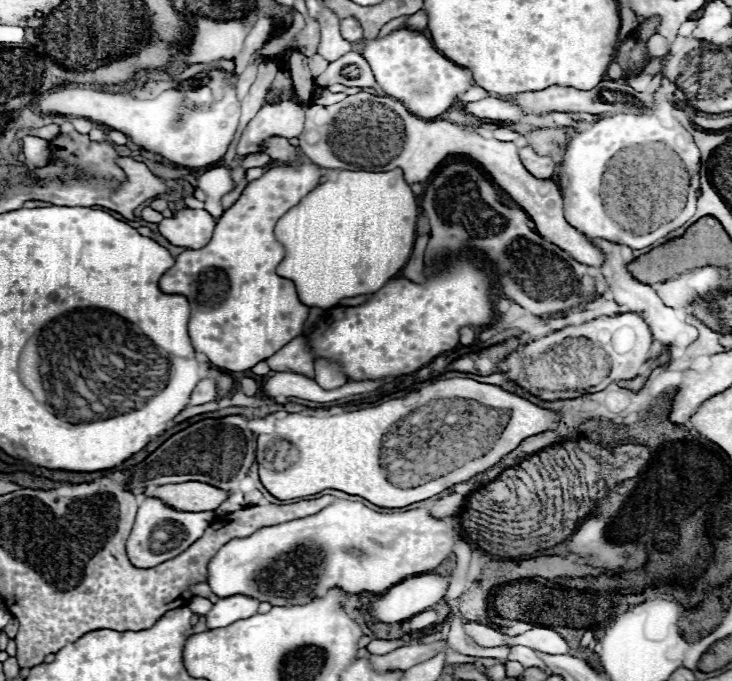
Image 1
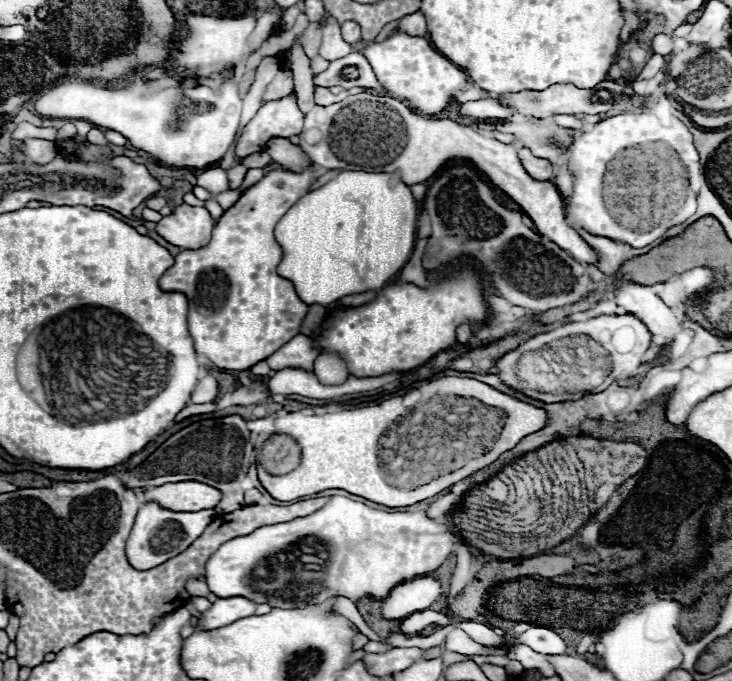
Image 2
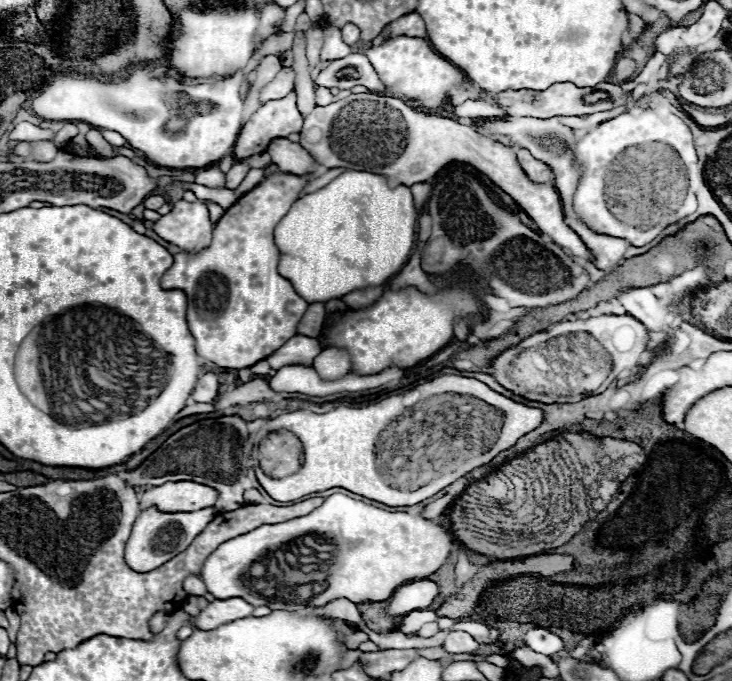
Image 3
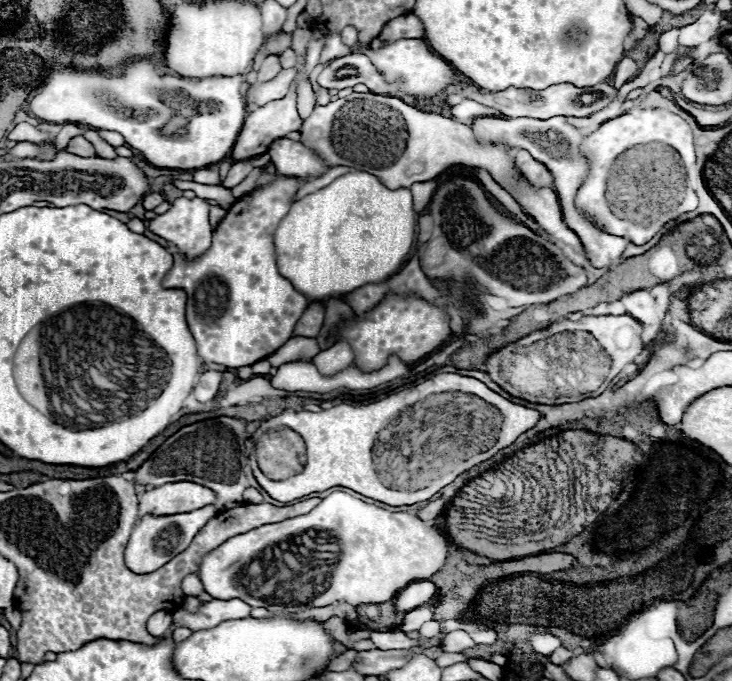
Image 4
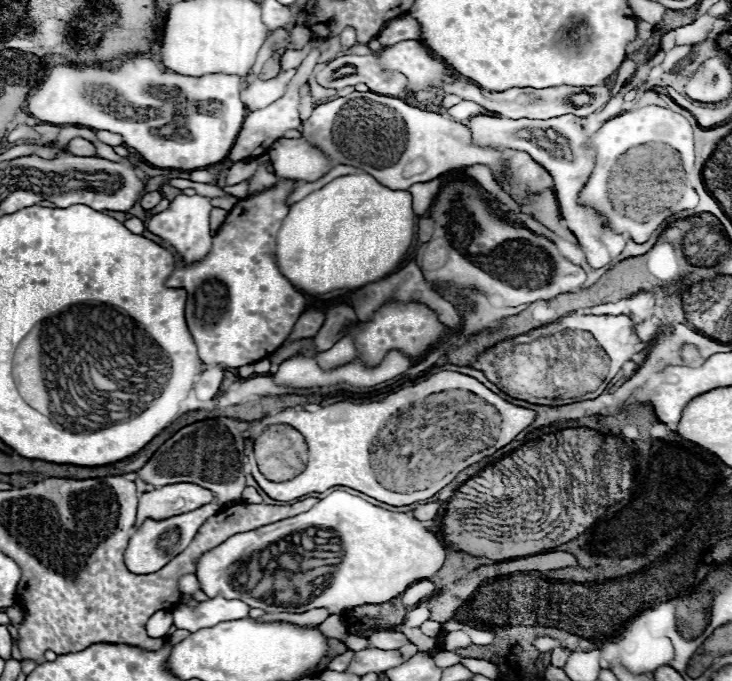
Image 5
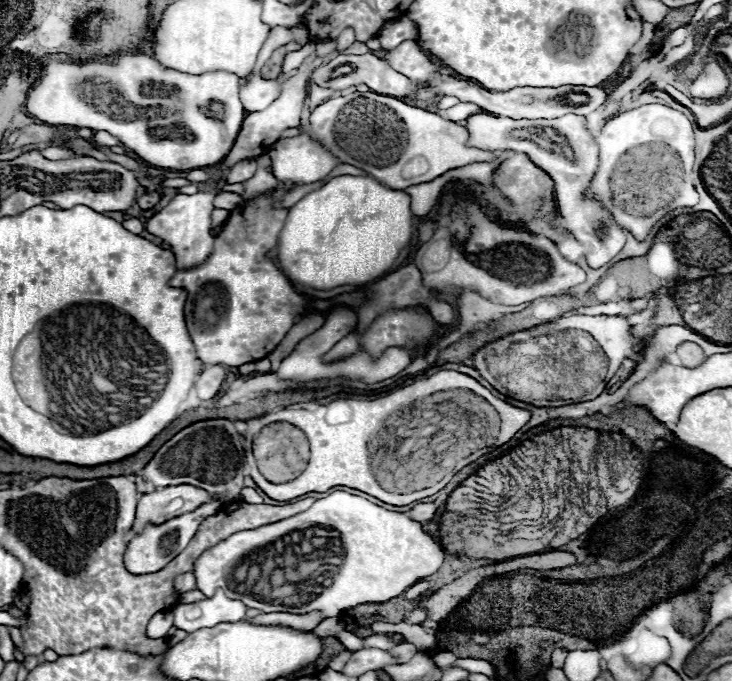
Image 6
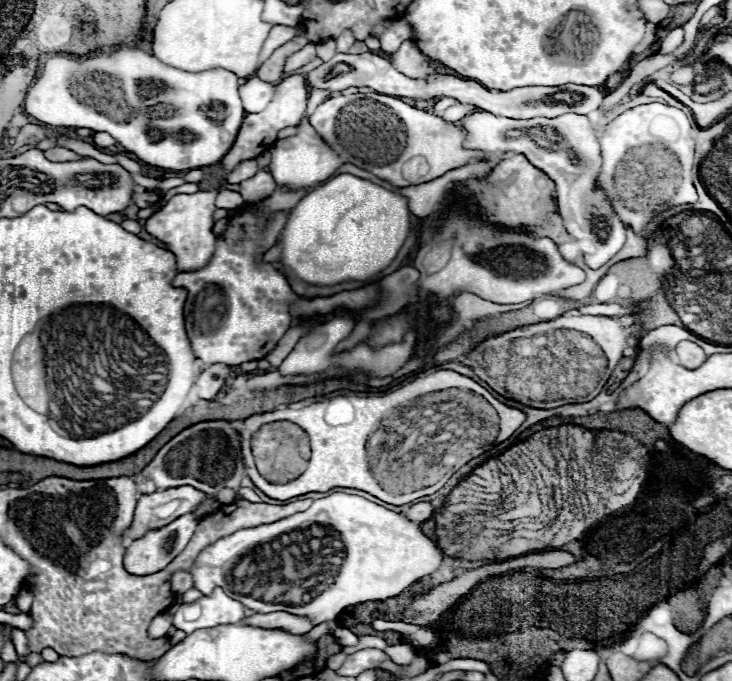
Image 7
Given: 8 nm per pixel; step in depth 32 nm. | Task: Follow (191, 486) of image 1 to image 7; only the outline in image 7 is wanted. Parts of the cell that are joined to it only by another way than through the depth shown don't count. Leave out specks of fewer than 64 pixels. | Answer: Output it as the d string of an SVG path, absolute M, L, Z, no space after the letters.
M182 486L182 488L168 488L164 492L154 492L154 494L144 494L138 500L134 520L128 530L124 530L122 540L138 540L142 538L148 530L158 530L178 516L190 514L196 504L200 504L208 494L202 490Z

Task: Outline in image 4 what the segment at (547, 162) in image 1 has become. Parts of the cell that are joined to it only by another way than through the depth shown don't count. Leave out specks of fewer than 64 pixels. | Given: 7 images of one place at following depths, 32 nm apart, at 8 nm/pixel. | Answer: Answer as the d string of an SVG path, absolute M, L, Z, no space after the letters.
M516 150L514 154L514 166L520 172L520 176L530 182L536 188L552 186L552 176L544 164L538 164L526 150Z

